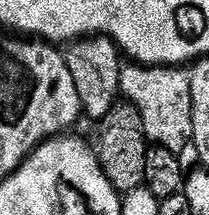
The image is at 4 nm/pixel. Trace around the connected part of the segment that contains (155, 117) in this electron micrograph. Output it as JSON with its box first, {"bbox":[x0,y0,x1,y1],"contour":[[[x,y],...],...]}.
{"bbox":[120,64,193,155],"contour":[[[126,64],[120,69],[120,91],[127,103],[132,103],[142,114],[143,129],[146,130],[149,141],[156,146],[164,147],[176,155],[189,149],[193,136],[193,103],[190,102],[191,71],[177,65],[134,65]]]}

